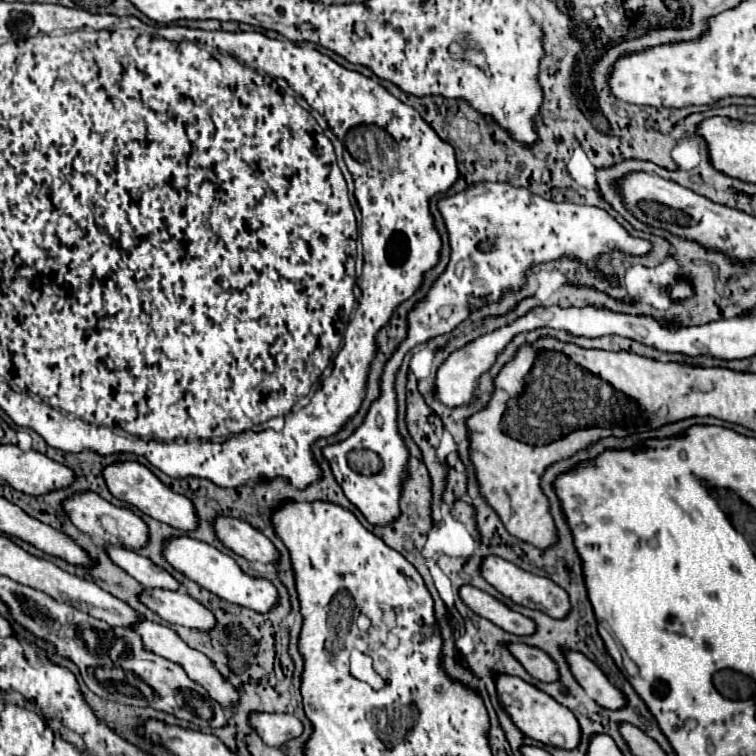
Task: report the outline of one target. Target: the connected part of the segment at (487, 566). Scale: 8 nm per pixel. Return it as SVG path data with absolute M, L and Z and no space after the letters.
M486 557L484 563L482 563L482 577L494 589L498 589L504 597L512 599L518 605L524 605L524 607L530 607L530 609L538 609L538 611L554 617L554 619L566 619L566 615L570 613L570 597L566 595L566 591L562 587L558 587L552 579L528 573L528 571L520 569L518 565L506 561L506 559Z

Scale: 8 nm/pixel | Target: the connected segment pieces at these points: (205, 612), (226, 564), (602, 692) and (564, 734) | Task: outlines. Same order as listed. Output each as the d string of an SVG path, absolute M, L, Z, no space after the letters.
M144 589L140 601L158 613L168 623L192 627L198 631L214 629L214 615L194 597L182 591L168 591L168 589Z
M186 535L184 537L174 537L172 541L166 543L164 557L168 559L168 563L174 569L178 569L188 579L196 581L198 585L202 585L204 589L212 591L214 595L218 595L220 599L224 599L228 603L236 603L236 605L254 609L258 613L268 613L278 603L278 589L272 585L272 581L262 579L262 577L246 575L230 555L218 551L216 547L212 547L208 543L202 543L198 539L186 537Z
M566 651L566 659L578 683L598 705L606 709L626 707L626 695L622 695L622 691L618 691L618 687L614 687L608 681L608 677L588 657L576 651Z
M498 675L496 687L498 687L498 699L500 699L502 707L508 711L514 725L524 735L528 735L528 737L532 737L544 745L552 745L552 747L560 747L560 749L578 747L582 731L578 731L578 721L568 707L560 705L558 701L554 701L544 691L540 691L534 685L522 681L518 677L512 677L512 675Z

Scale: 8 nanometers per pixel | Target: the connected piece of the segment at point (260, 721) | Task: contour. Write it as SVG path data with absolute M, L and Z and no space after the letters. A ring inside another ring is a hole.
M252 713L250 723L264 743L276 747L300 737L304 731L302 721L292 713Z

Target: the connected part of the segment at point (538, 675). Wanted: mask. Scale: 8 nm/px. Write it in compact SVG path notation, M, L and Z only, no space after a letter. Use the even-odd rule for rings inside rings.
M516 643L516 645L510 645L510 653L524 665L524 669L534 679L544 681L544 683L554 683L554 681L560 679L558 665L544 651L538 651L536 647Z

